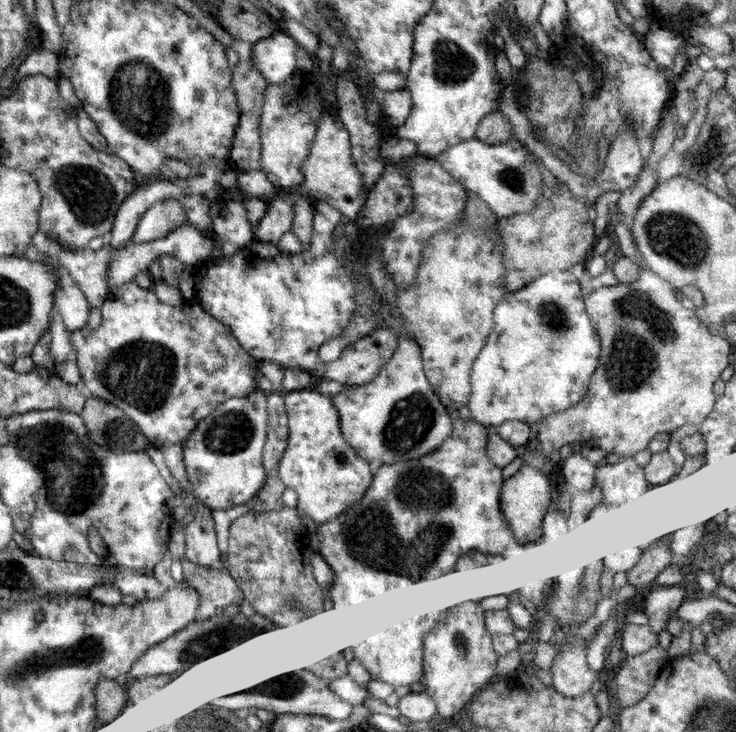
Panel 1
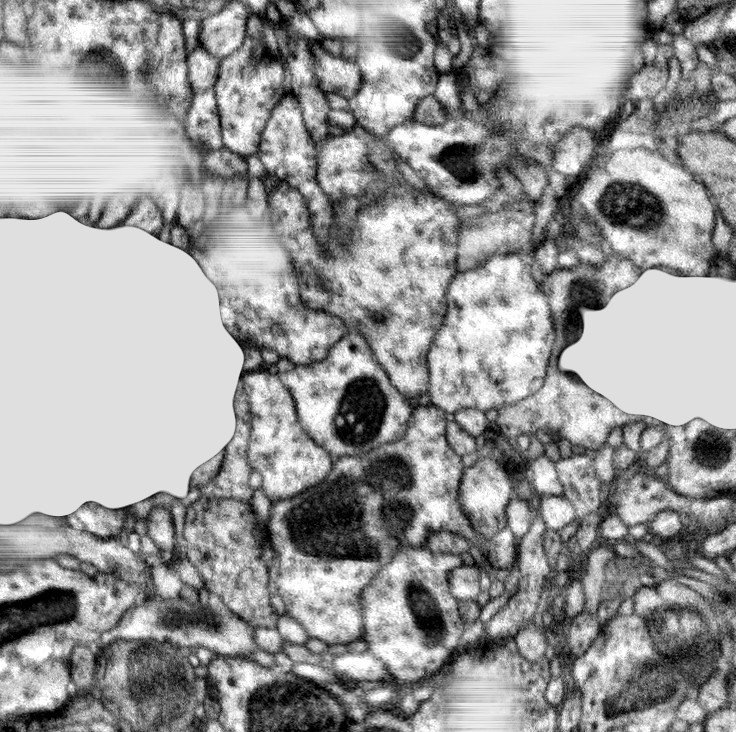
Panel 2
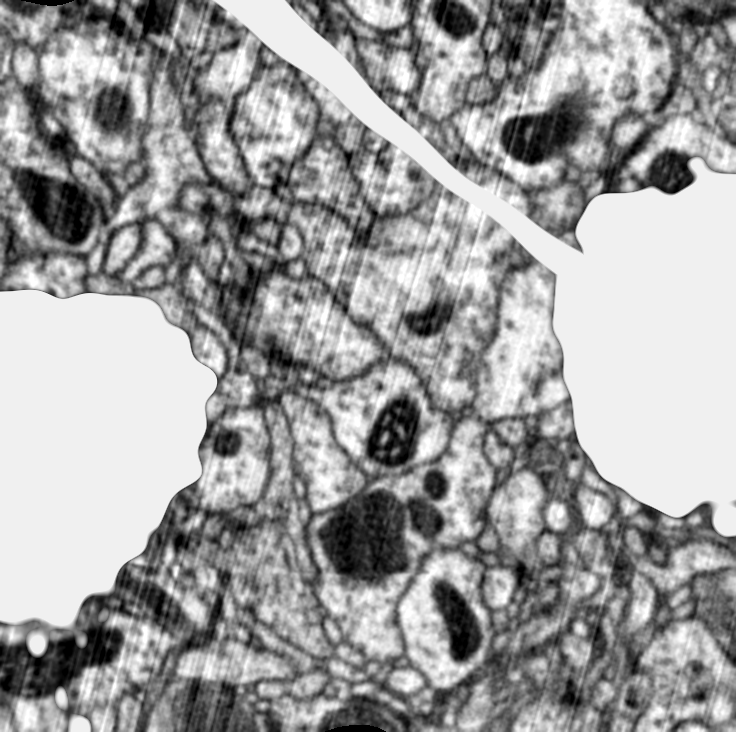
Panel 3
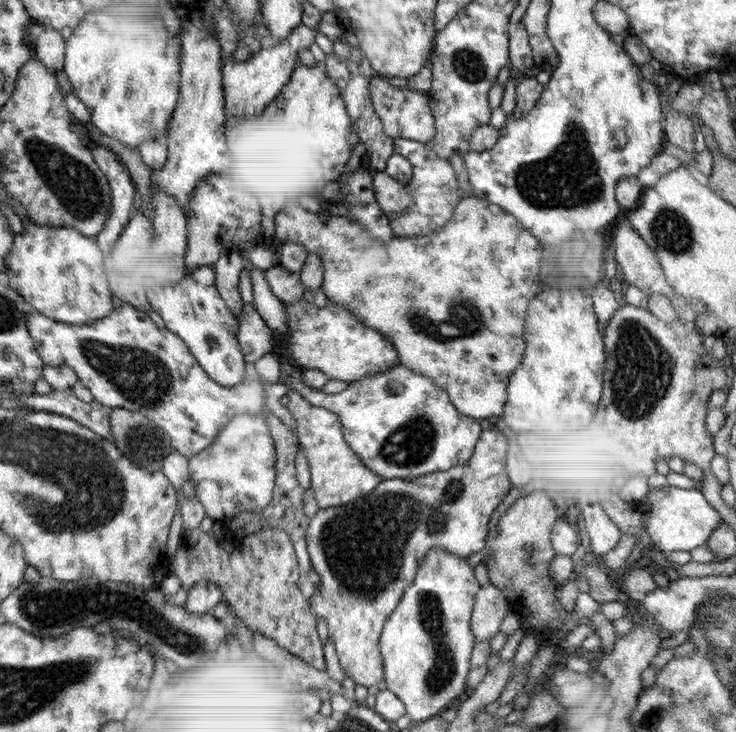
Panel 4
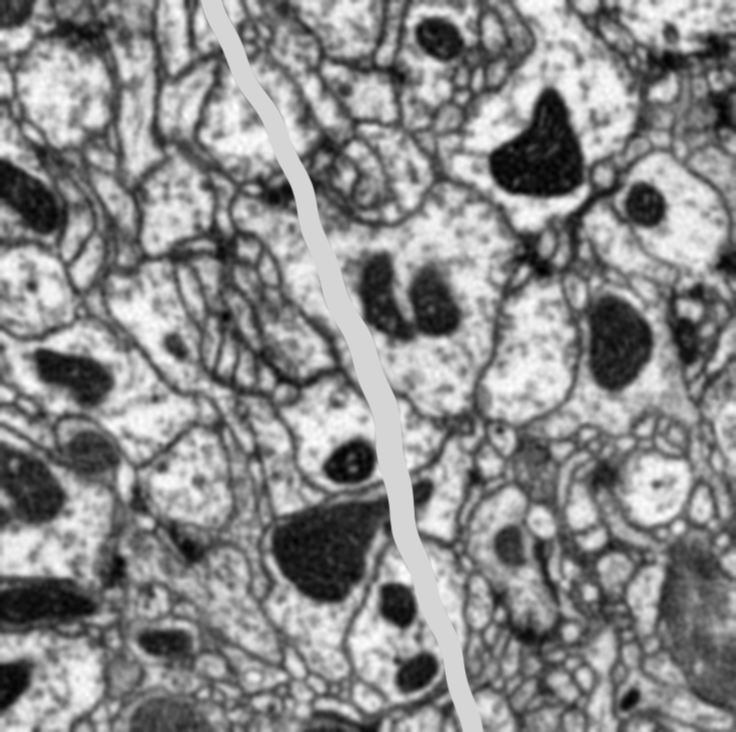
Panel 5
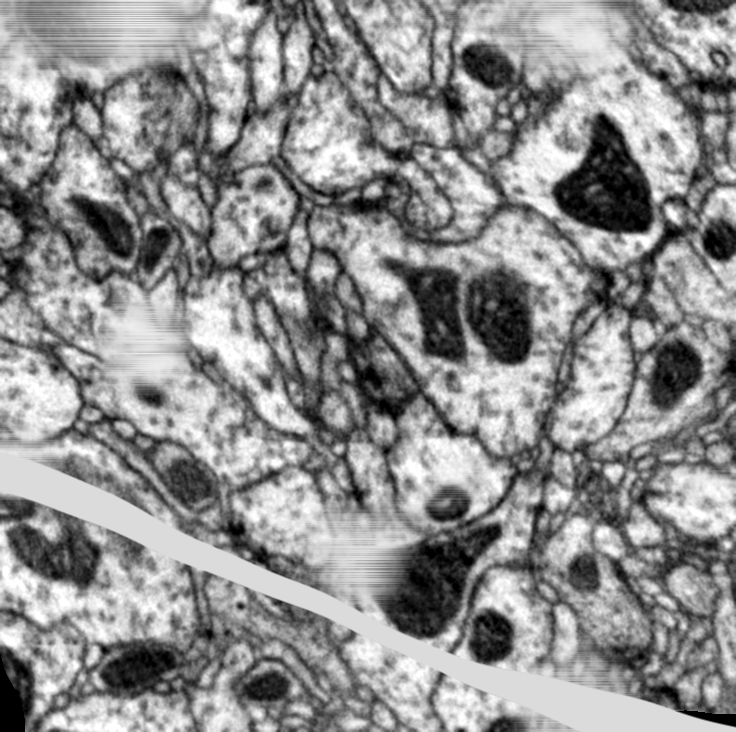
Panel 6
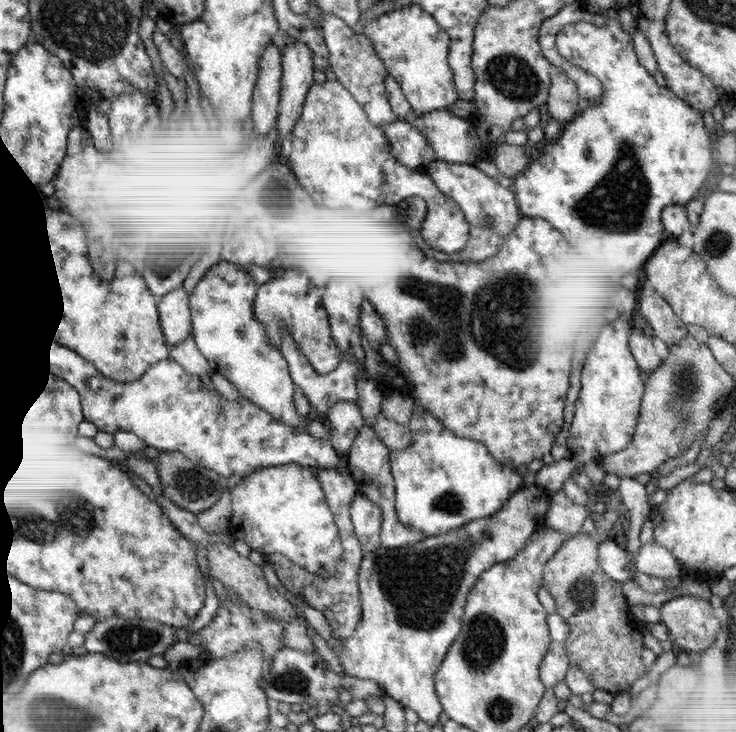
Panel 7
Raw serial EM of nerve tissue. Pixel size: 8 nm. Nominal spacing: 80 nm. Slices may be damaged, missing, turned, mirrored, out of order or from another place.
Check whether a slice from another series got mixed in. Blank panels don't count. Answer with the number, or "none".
none

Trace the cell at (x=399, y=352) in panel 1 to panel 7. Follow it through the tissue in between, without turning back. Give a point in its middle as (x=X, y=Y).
(x=441, y=482)

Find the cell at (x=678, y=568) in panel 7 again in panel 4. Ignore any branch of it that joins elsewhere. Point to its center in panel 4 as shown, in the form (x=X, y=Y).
(x=602, y=533)

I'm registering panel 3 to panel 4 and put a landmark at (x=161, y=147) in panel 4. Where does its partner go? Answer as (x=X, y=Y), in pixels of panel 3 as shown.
(x=135, y=156)

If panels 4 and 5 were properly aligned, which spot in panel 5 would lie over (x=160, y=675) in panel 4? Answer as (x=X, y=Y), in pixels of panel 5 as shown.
(x=125, y=669)

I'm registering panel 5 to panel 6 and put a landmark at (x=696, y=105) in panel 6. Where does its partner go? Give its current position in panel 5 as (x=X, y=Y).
(x=642, y=79)

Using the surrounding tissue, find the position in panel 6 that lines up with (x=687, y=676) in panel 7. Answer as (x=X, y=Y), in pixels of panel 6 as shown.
(x=703, y=644)

